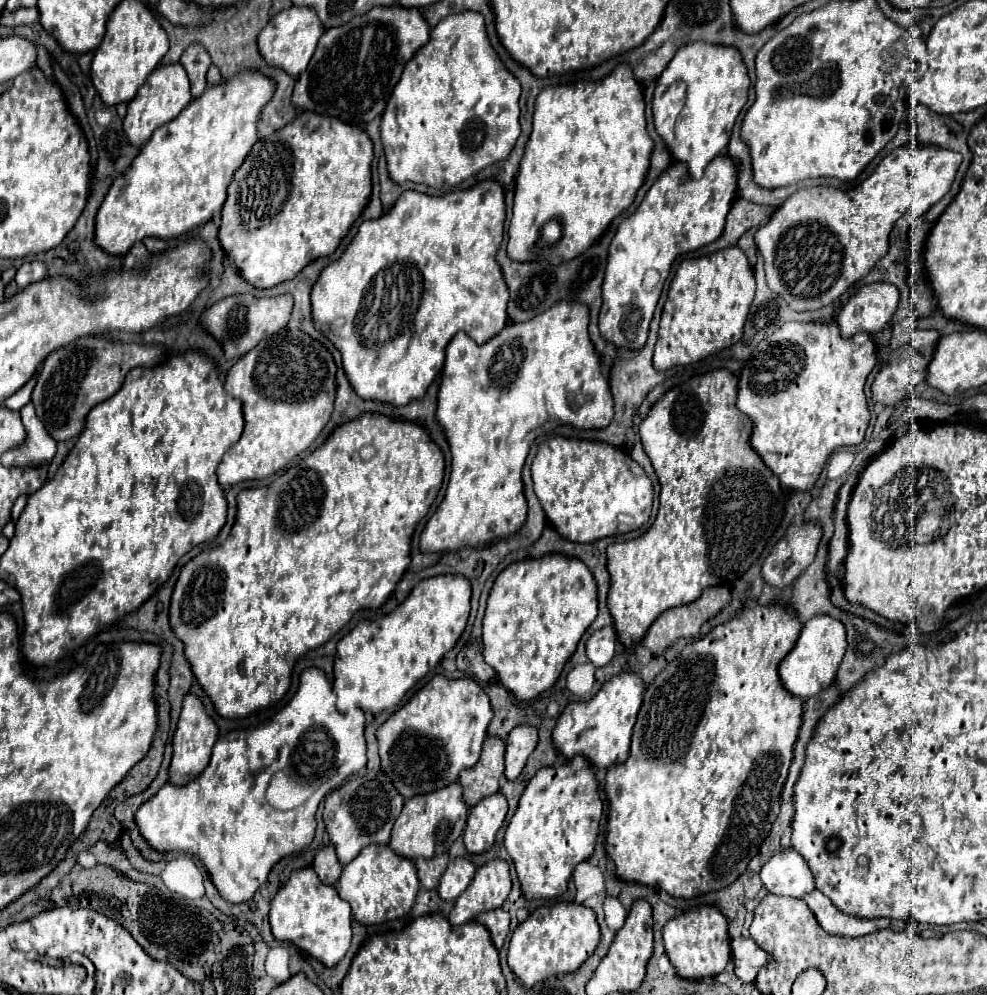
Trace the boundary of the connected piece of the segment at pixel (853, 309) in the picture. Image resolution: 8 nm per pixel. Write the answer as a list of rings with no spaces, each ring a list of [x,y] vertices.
[[[893,283],[863,285],[835,317],[841,335],[853,337],[859,331],[877,333],[893,317],[899,303],[899,289]]]

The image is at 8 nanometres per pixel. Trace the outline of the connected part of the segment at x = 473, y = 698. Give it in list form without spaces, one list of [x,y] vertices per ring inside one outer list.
[[[435,675],[423,689],[419,689],[409,703],[405,703],[397,713],[393,713],[379,729],[377,729],[377,741],[379,741],[379,755],[381,755],[381,767],[397,787],[397,791],[409,799],[421,793],[437,791],[453,781],[457,781],[457,775],[465,767],[473,767],[481,755],[481,745],[487,737],[487,725],[493,717],[489,697],[485,691],[477,685],[475,679],[461,677],[461,679],[447,679],[443,675]]]

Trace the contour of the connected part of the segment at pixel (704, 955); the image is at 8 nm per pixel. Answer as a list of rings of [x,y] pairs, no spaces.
[[[713,905],[695,907],[671,921],[663,927],[665,951],[677,969],[677,973],[685,979],[703,979],[719,975],[727,961],[731,959],[731,939],[727,933],[727,917]]]

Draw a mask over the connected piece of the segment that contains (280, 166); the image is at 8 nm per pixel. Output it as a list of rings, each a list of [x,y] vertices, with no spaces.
[[[301,113],[281,131],[257,141],[243,167],[237,169],[221,209],[221,247],[227,251],[229,259],[233,259],[241,275],[257,289],[275,287],[293,279],[313,259],[333,253],[349,227],[357,221],[371,197],[371,163],[373,143],[363,129],[341,123],[339,119],[329,119],[327,115]]]

